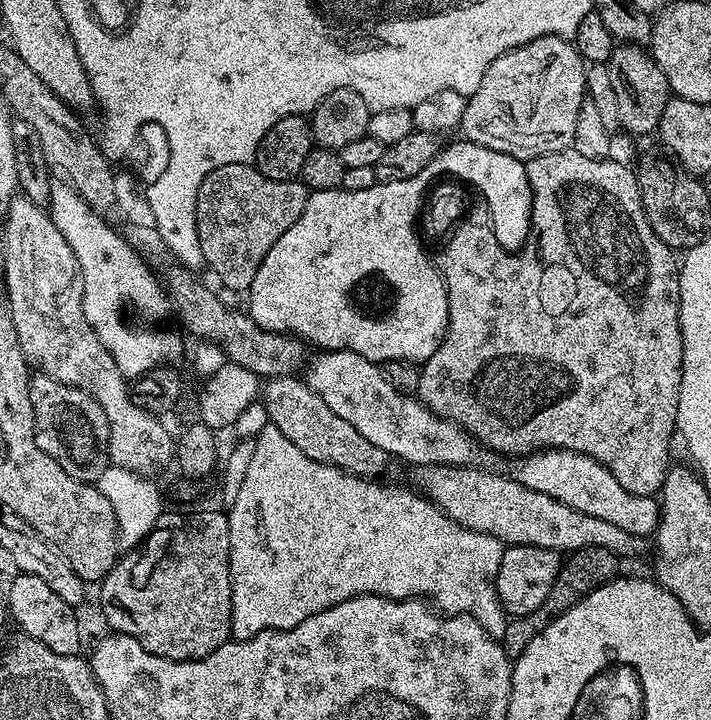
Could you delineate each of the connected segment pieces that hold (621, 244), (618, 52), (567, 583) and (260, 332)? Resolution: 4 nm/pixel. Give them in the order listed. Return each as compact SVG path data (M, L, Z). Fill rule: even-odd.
M565 150L535 156L533 160L527 161L526 167L532 187L532 234L523 251L527 256L538 258L540 268L532 268L532 278L524 280L528 280L528 286L534 288L530 292L536 292L538 296L524 296L526 300L492 300L492 268L496 268L496 254L492 252L484 256L484 252L480 252L480 260L472 256L472 260L464 264L464 260L456 260L456 248L448 252L447 246L441 243L439 247L444 256L434 256L434 263L448 288L448 329L438 350L434 350L434 354L430 354L430 358L420 368L420 381L415 395L441 420L453 420L468 431L476 439L476 443L487 448L489 453L501 452L507 458L515 458L545 448L565 448L570 452L581 452L606 465L628 492L639 496L656 496L668 476L668 451L672 448L672 436L674 440L678 432L676 415L678 394L682 386L680 274L677 253L668 248L666 242L662 242L662 238L654 234L654 230L650 230L650 222L646 222L646 214L642 210L635 171L619 164L616 158L595 160ZM504 302L508 304L508 308L502 306Z
M623 42L612 49L608 60L610 83L614 86L614 95L618 97L618 118L621 129L632 136L644 136L647 132L655 133L660 126L662 110L666 110L670 99L670 89L666 74L658 62L647 51Z
M590 546L571 553L561 563L560 573L556 575L554 586L550 586L550 594L544 599L542 606L538 606L538 610L527 612L524 616L509 619L502 637L504 653L510 658L520 656L522 650L526 650L530 642L534 642L534 638L548 623L566 610L570 610L570 606L574 606L582 598L586 598L586 594L590 594L593 588L601 588L609 580L617 579L619 572L616 571L619 570L620 564L621 557L610 554L610 550L602 550L602 546Z
M179 271L170 275L167 283L170 285L170 304L174 309L175 319L177 316L184 323L185 333L193 332L200 336L196 338L201 341L217 344L231 363L238 364L261 378L295 376L305 367L306 344L299 336L289 336L283 332L271 332L258 327L247 311L240 309L239 312L238 309L223 304L202 281L196 280L195 273Z

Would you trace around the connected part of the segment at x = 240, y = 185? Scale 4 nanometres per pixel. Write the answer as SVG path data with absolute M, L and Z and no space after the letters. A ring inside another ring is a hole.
M252 164L218 166L198 186L196 225L202 246L204 264L232 292L243 293L254 282L262 258L270 254L270 246L298 222L298 214L310 195L307 184L299 179L266 178Z

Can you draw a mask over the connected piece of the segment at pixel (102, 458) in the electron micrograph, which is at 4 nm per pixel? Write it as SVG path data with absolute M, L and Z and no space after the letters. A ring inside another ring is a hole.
M43 374L32 376L30 382L30 403L34 405L34 434L40 449L66 474L75 480L94 482L110 466L108 443L110 426L102 406L88 392L69 384L58 382Z

